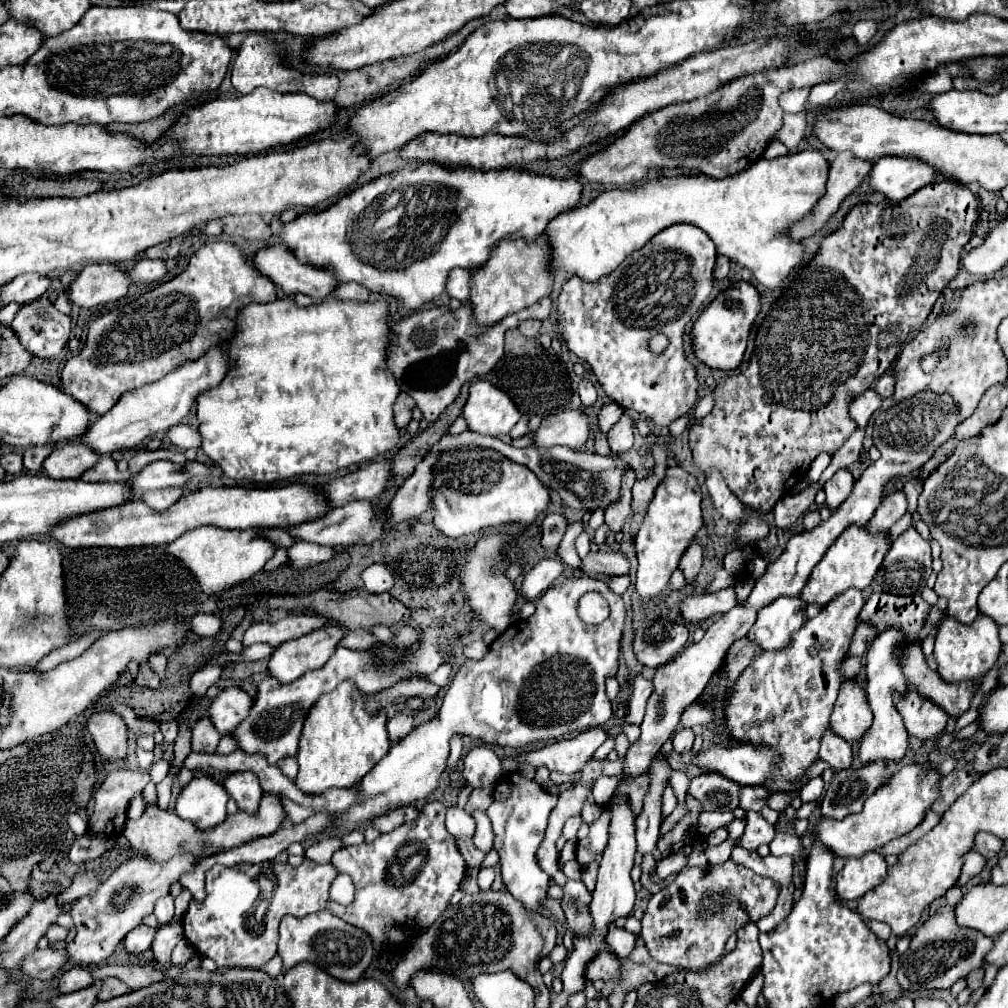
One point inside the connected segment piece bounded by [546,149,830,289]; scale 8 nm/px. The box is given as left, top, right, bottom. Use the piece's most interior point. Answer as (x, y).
(746, 215)

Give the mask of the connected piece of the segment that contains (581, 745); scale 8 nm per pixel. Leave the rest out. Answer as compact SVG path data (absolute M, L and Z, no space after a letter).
M592 727L592 729L586 729L572 739L556 741L552 745L538 749L538 751L524 753L520 759L510 759L510 757L502 759L504 773L516 771L518 765L526 761L534 767L546 765L550 771L570 775L570 773L580 771L604 741L606 741L606 731L602 727Z

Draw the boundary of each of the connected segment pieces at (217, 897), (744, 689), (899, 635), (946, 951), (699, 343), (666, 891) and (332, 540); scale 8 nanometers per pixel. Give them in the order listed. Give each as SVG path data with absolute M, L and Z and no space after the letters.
M304 859L300 867L276 861L212 867L206 873L206 899L202 903L192 899L184 915L186 939L202 957L214 959L220 969L260 969L278 951L280 919L284 915L306 917L326 909L330 885L336 875L338 869L332 863L318 865L310 859Z
M844 591L842 595L836 595L826 607L820 609L816 617L806 619L806 623L790 635L790 645L786 649L762 651L752 659L750 667L746 667L734 681L724 709L724 725L730 729L734 741L750 743L754 747L766 745L780 755L780 763L774 765L768 779L762 781L762 787L766 787L768 791L790 791L794 783L802 785L808 783L806 773L818 761L820 741L824 737L826 727L830 725L834 701L838 697L842 683L848 681L848 677L844 677L842 673L842 661L846 659L846 651L858 627L858 615L862 607L864 607L862 591Z
M888 627L886 631L878 633L878 637L872 641L868 653L866 653L866 697L870 703L870 709L874 713L874 723L870 727L870 731L862 737L860 741L860 753L858 759L866 765L870 761L900 761L906 753L906 741L908 741L908 733L906 727L902 723L902 717L896 709L894 703L894 695L904 695L908 691L908 679L902 673L902 665L900 665L900 649L906 647L908 643L912 643L912 639L900 629L900 627Z
M944 905L924 921L910 939L910 947L900 955L898 985L902 991L950 989L970 971L984 967L984 955L992 949L992 939L980 931L970 931L954 923L954 907Z
M740 281L718 293L716 299L708 305L708 309L696 319L692 327L692 349L694 355L710 369L732 371L742 363L746 341L750 335L750 327L760 313L760 295L752 283Z
M732 859L720 865L686 867L674 881L652 895L642 917L640 937L646 943L650 957L678 969L700 971L724 955L724 945L730 935L744 927L750 919L766 917L778 899L778 883L770 877L754 875L746 867L738 867Z
M370 501L366 503L348 503L346 507L338 507L338 511L328 511L326 515L314 519L314 521L306 521L294 527L288 527L288 533L300 541L308 541L308 543L316 543L316 545L324 545L324 547L338 547L346 543L372 543L376 539L380 539L382 535L382 515L378 519L374 519L374 511L370 511Z

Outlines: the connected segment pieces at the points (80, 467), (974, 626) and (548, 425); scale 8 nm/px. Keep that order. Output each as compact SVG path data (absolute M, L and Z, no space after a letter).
M70 441L56 447L44 463L44 473L54 479L78 479L98 463L100 455L86 443Z
M978 615L974 623L960 623L954 617L944 617L938 633L936 633L936 645L934 645L934 657L938 661L938 673L946 683L958 683L966 679L976 679L984 673L988 673L1002 649L1002 641L998 637L998 625L994 619L986 615Z
M558 411L558 413L552 413L534 431L534 437L532 437L534 439L534 447L556 447L556 445L562 445L562 447L570 447L570 449L582 449L586 439L588 439L588 433L590 433L588 425L590 425L590 421L582 411Z

